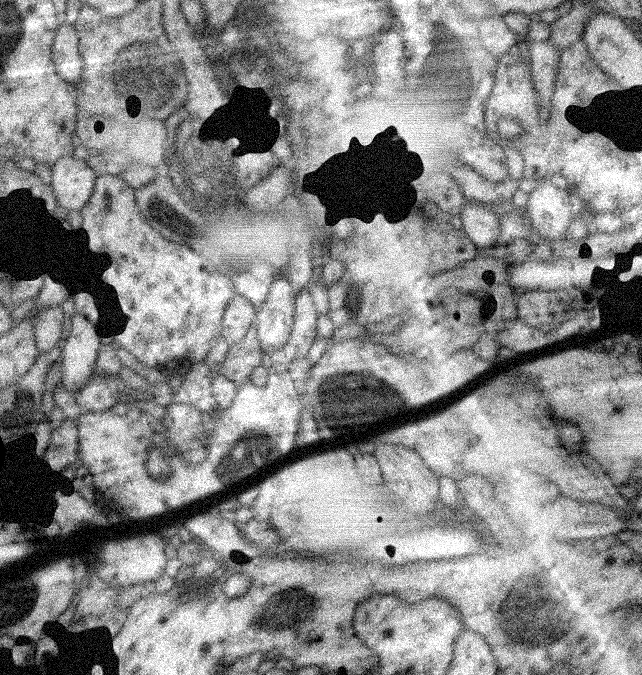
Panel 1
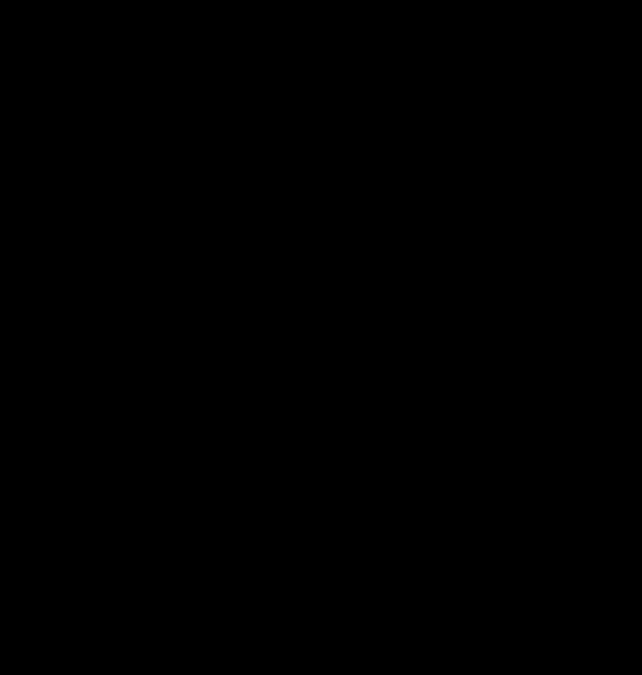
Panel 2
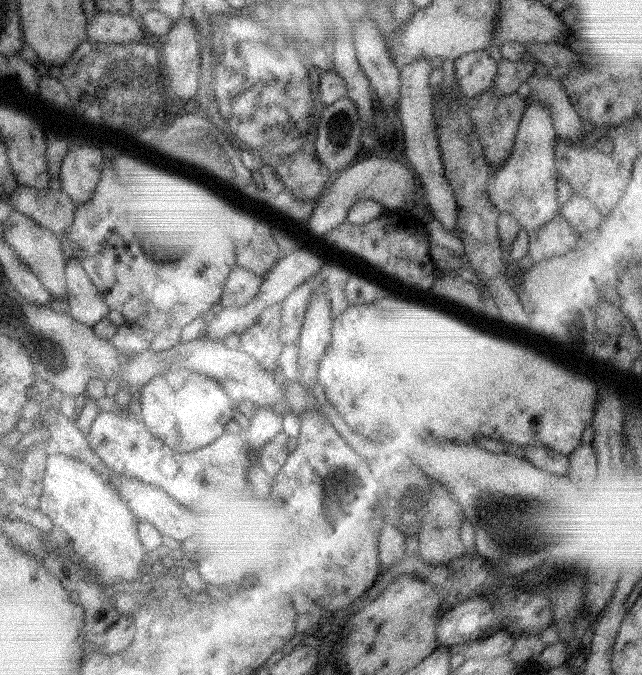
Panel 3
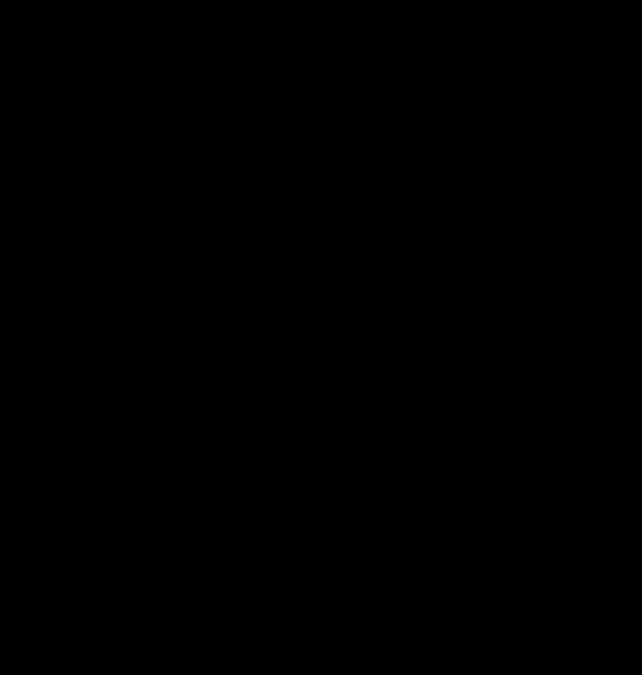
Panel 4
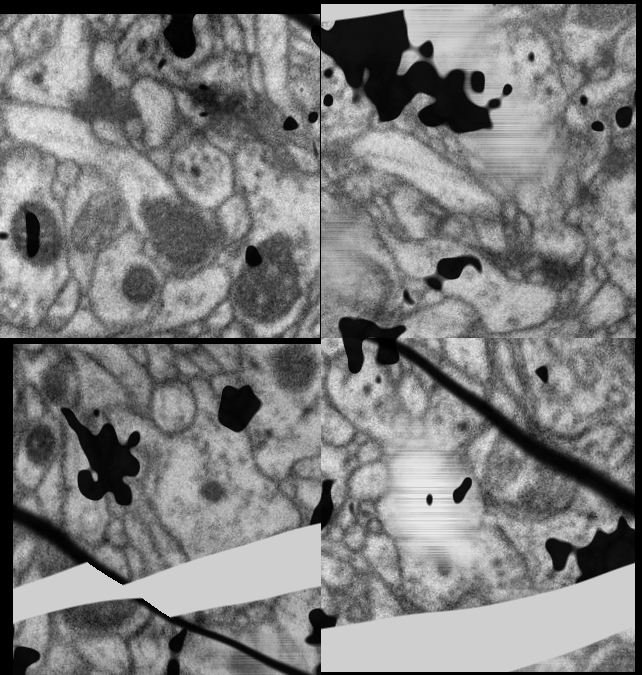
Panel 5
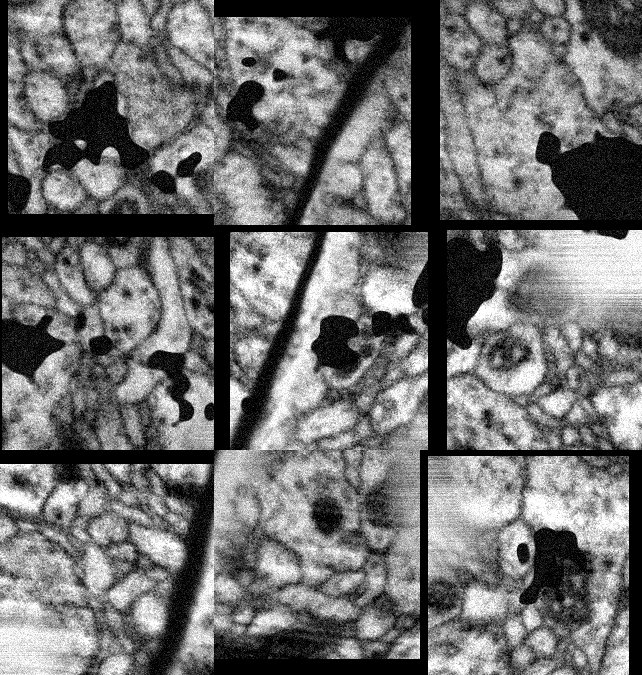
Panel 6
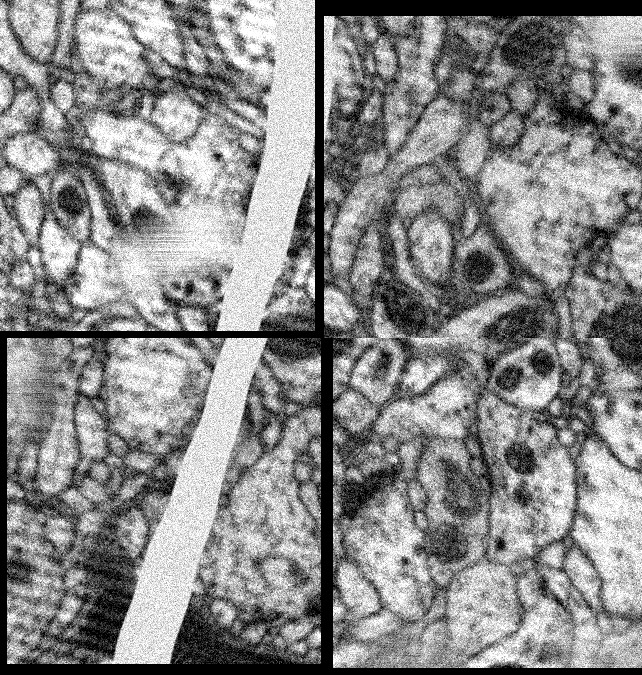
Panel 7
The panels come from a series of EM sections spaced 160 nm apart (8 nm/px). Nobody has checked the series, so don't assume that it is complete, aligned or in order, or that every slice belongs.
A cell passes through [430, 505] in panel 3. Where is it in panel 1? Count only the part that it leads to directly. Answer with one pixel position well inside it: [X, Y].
[416, 487]

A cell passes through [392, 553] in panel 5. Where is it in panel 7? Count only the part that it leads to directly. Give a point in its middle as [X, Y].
[29, 205]

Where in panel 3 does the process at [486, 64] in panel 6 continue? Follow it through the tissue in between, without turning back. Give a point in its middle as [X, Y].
[475, 73]

